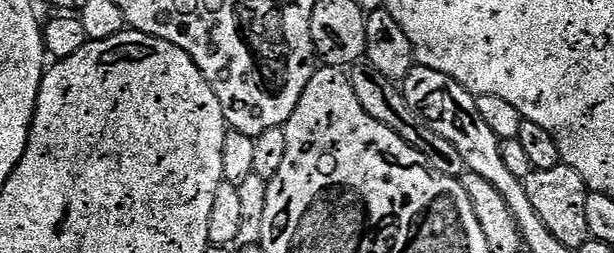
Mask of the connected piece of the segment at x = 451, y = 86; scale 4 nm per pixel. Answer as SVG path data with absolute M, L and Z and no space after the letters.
M414 66L408 73L408 77L401 80L402 96L408 101L408 105L433 131L440 133L460 153L466 162L466 171L471 176L488 181L493 187L507 189L506 187L518 187L519 179L512 177L504 165L504 157L500 157L500 140L492 129L480 117L480 109L476 109L476 98L470 94L464 85L460 85L452 77L440 73L436 69Z

